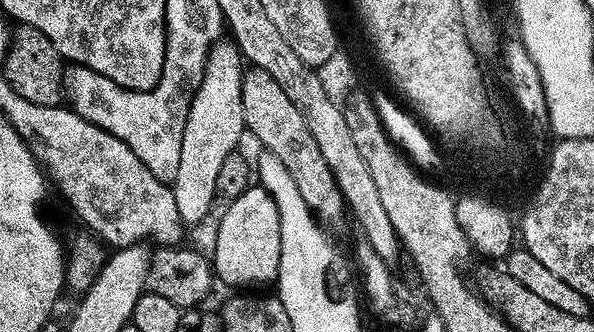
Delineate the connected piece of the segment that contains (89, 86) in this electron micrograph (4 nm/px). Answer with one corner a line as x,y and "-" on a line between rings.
165,50
165,66
157,86
148,92
134,92
117,86
105,74
99,74
83,64
71,64
64,71
63,87
69,107
81,118
97,120
179,120
179,108
171,112
171,52

